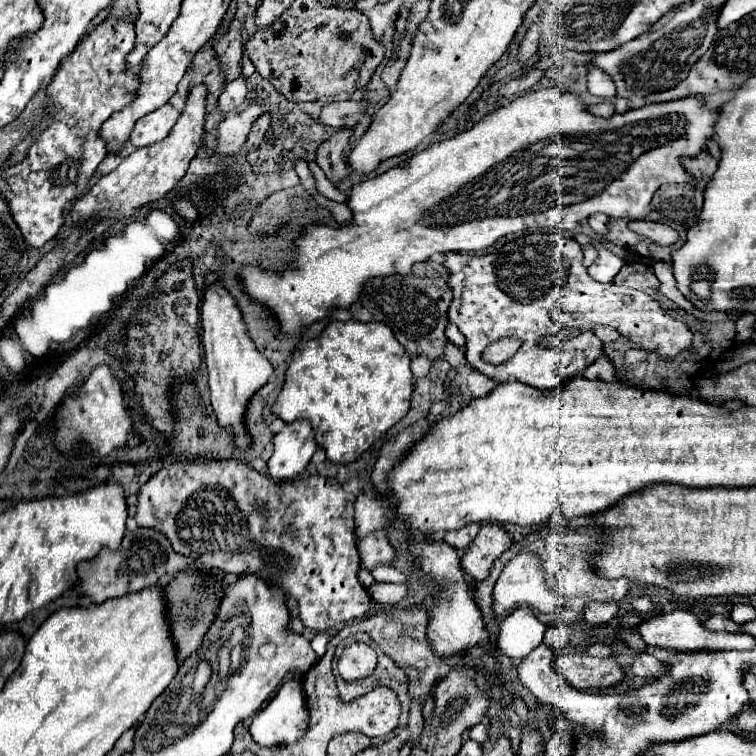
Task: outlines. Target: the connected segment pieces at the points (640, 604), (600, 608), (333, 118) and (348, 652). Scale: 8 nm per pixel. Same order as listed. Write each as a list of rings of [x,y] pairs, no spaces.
[[[639,596],[639,598],[633,598],[633,600],[631,600],[631,608],[633,608],[635,612],[649,614],[649,612],[653,610],[653,604],[649,602],[649,598],[647,598],[647,596]]]
[[[589,602],[585,606],[585,620],[589,624],[603,624],[617,616],[617,602]]]
[[[345,100],[345,102],[327,102],[319,116],[315,118],[319,124],[323,126],[331,126],[331,128],[343,128],[347,124],[355,126],[359,122],[359,116],[363,116],[365,112],[365,102],[355,102],[355,100]]]
[[[353,642],[351,646],[345,648],[345,652],[339,660],[339,672],[343,674],[343,678],[361,680],[373,672],[373,662],[375,662],[375,652],[367,644]]]

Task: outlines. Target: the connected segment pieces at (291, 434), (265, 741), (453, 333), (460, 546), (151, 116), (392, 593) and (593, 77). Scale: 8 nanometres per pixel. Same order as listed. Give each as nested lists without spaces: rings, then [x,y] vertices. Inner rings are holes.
[[[307,420],[285,424],[275,436],[275,450],[269,458],[269,474],[273,480],[291,480],[305,470],[317,450],[313,428]]]
[[[287,680],[277,694],[267,702],[265,708],[261,708],[249,726],[249,732],[253,740],[261,746],[279,746],[279,744],[293,744],[307,732],[307,706],[303,696],[303,686],[299,680]]]
[[[447,324],[447,328],[445,328],[445,336],[447,336],[447,340],[451,340],[453,344],[459,344],[459,346],[463,346],[465,348],[465,338],[463,338],[463,334],[459,332],[459,328],[455,326],[455,324]]]
[[[467,524],[467,526],[459,528],[459,530],[449,530],[449,532],[445,532],[443,540],[445,540],[449,546],[453,546],[459,554],[463,554],[465,548],[469,546],[469,542],[477,536],[477,532],[479,532],[479,524]]]
[[[165,104],[157,110],[149,112],[141,120],[137,120],[137,124],[131,132],[131,144],[135,148],[145,148],[145,146],[151,146],[151,144],[163,140],[175,126],[177,118],[179,118],[179,112],[171,104]]]
[[[371,584],[367,588],[369,596],[373,602],[381,602],[381,604],[397,604],[405,598],[407,594],[407,588],[403,584]]]
[[[591,66],[587,70],[587,90],[605,100],[611,100],[615,96],[615,84],[613,84],[611,76],[597,66]]]

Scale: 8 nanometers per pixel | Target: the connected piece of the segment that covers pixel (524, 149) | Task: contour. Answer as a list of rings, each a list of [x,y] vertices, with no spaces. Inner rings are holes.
[[[543,88],[525,94],[485,116],[471,130],[419,152],[409,160],[407,168],[391,168],[377,178],[355,184],[349,194],[349,208],[355,216],[353,224],[341,226],[339,230],[309,226],[307,234],[297,240],[297,270],[287,270],[277,276],[259,266],[247,266],[243,268],[245,292],[277,314],[283,332],[295,334],[301,326],[327,318],[331,308],[351,306],[367,278],[407,274],[415,262],[427,260],[435,252],[485,250],[501,236],[525,232],[535,226],[573,230],[595,212],[603,212],[611,218],[643,220],[649,214],[653,192],[661,184],[689,180],[679,158],[695,156],[707,148],[707,138],[713,136],[715,120],[717,112],[701,106],[697,98],[681,98],[643,106],[625,114],[613,114],[611,118],[597,118],[585,110],[579,96],[563,94],[559,88]],[[567,196],[587,198],[581,198],[585,202],[571,204]]]

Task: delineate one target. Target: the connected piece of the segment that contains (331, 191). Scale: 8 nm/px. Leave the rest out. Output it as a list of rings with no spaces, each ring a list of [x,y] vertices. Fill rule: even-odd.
[[[315,161],[309,162],[308,166],[314,175],[316,187],[320,194],[339,203],[345,204],[347,202],[347,195],[334,187]]]

